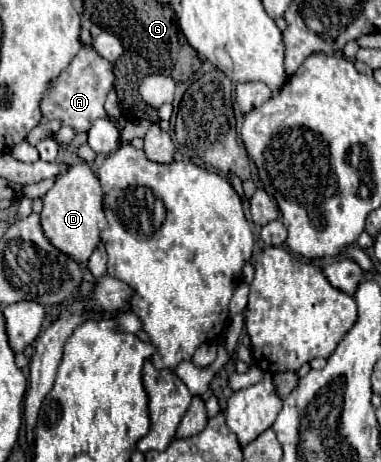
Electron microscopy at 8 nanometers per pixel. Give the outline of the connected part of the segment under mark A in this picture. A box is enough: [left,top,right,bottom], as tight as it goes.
[42,47,114,133]

